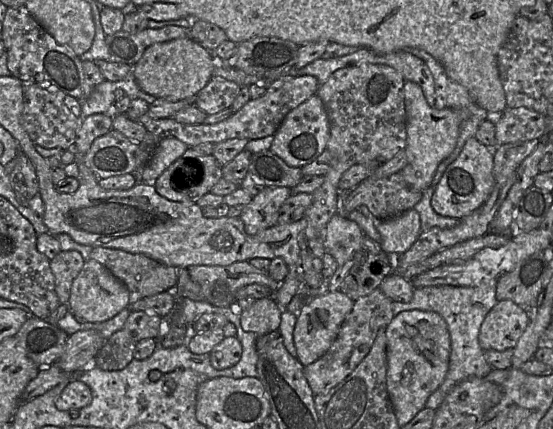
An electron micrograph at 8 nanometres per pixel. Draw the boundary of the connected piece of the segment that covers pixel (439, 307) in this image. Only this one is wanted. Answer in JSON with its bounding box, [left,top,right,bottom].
[392,279,498,410]

